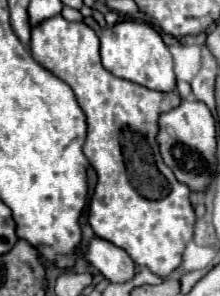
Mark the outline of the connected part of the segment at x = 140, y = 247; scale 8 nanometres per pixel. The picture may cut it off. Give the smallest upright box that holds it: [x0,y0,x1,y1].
[30,16,196,278]

